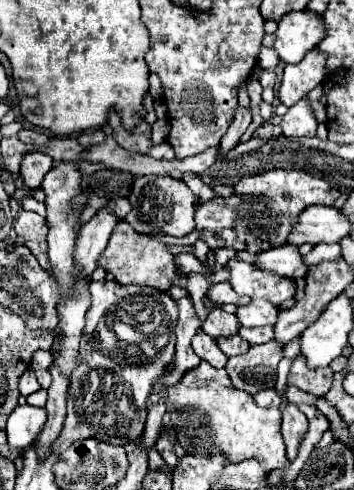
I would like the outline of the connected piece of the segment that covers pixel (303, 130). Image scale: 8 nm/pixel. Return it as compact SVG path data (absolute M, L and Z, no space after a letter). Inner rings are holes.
M299 100L289 108L289 112L283 116L281 130L285 136L315 136L317 120L313 118L313 112L305 100Z

